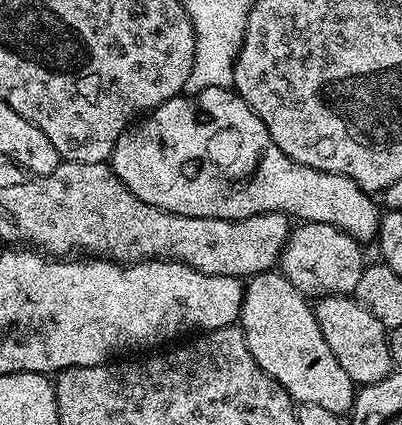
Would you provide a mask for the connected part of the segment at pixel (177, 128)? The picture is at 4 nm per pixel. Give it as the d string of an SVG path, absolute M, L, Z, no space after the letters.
M210 86L190 96L170 98L146 116L127 127L113 148L109 165L115 175L127 185L129 192L145 204L168 210L181 216L241 220L258 214L277 212L295 220L333 224L353 236L360 244L374 239L379 232L380 207L368 191L361 189L351 178L321 172L305 164L297 164L269 136L269 128L245 104L234 89Z

